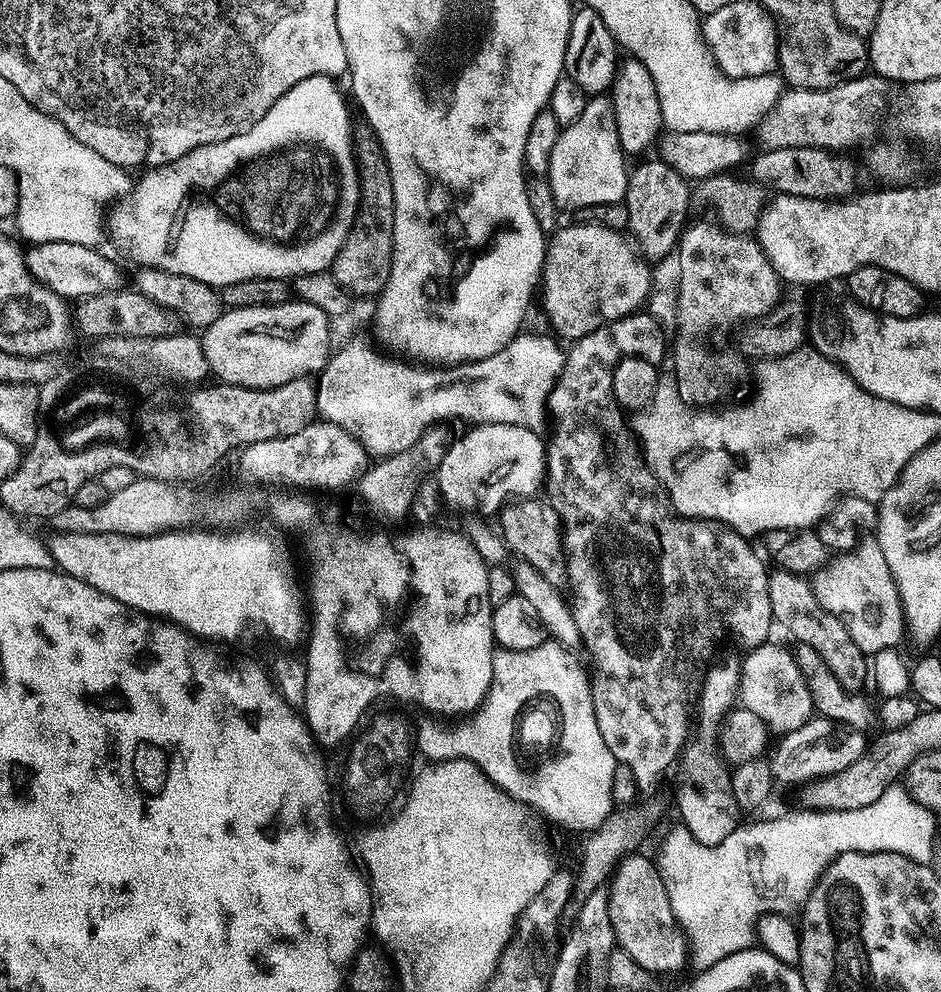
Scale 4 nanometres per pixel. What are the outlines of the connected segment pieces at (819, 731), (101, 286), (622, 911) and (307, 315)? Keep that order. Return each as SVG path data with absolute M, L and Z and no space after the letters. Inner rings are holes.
M809 718L805 724L800 724L798 730L785 732L779 737L780 745L770 756L772 779L777 785L802 784L808 786L813 781L820 781L824 776L833 776L850 762L854 762L863 754L866 740L859 731L853 730L843 723L823 718Z
M46 242L27 249L26 267L37 284L48 288L65 301L79 302L85 296L115 292L121 287L120 272L112 260L107 260L96 248L78 246L78 242Z
M630 856L617 869L613 882L609 904L619 951L630 954L638 966L653 974L680 972L689 966L690 943L676 921L674 910L670 910L670 898L666 894L659 867L644 856Z
M295 298L289 299L282 304L274 306L250 306L249 308L230 308L221 311L218 318L214 318L214 322L210 322L208 328L203 329L202 343L204 353L208 362L208 368L211 375L215 377L221 384L233 384L234 386L242 386L243 388L277 388L291 380L302 380L305 378L315 377L328 364L328 358L334 351L334 343L332 344L332 328L330 325L330 317L322 310L318 310L318 306L307 304Z

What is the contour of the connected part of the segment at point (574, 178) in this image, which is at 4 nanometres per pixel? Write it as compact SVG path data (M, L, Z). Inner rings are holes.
M596 94L588 99L582 114L574 122L563 125L558 142L554 142L554 154L550 154L550 166L546 177L554 194L557 209L575 210L599 204L618 204L628 189L629 165L620 149L618 130L614 122L611 99Z

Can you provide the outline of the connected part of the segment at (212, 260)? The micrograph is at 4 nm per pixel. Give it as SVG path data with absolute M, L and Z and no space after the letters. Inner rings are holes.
M311 76L302 82L298 82L298 86L294 86L290 90L286 90L286 94L282 94L282 98L278 98L278 102L274 102L274 106L270 106L270 110L266 110L266 114L262 114L262 118L258 118L258 122L254 122L254 126L250 126L248 132L242 134L234 134L234 138L226 138L226 142L218 142L210 146L198 146L198 150L190 150L190 154L182 154L182 158L178 158L169 164L163 164L157 168L149 168L143 173L145 175L141 180L137 179L132 185L131 192L123 197L122 202L117 203L112 214L112 236L120 244L128 244L128 252L137 261L137 265L145 268L157 268L158 270L166 270L170 274L186 274L198 278L198 282L206 282L215 289L220 289L230 282L242 282L245 278L270 278L278 276L281 278L291 278L293 276L301 276L302 274L314 274L315 272L329 271L334 262L334 258L338 254L338 250L342 250L342 246L348 237L348 231L352 229L352 221L356 218L356 211L360 207L360 182L358 179L357 169L354 167L354 156L352 160L352 120L348 117L348 108L344 105L344 96L336 89L337 81L331 76Z

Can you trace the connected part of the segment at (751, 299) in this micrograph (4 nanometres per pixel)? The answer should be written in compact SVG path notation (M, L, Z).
M694 220L681 232L680 242L674 249L674 261L680 273L676 276L676 337L670 340L670 364L672 360L672 372L688 403L685 405L708 410L735 401L732 399L743 394L748 380L750 384L749 361L737 345L735 348L728 344L728 339L732 336L732 327L739 320L764 317L780 304L782 281L774 266L770 266L760 243L751 235L729 232L720 222L711 224L708 220Z

